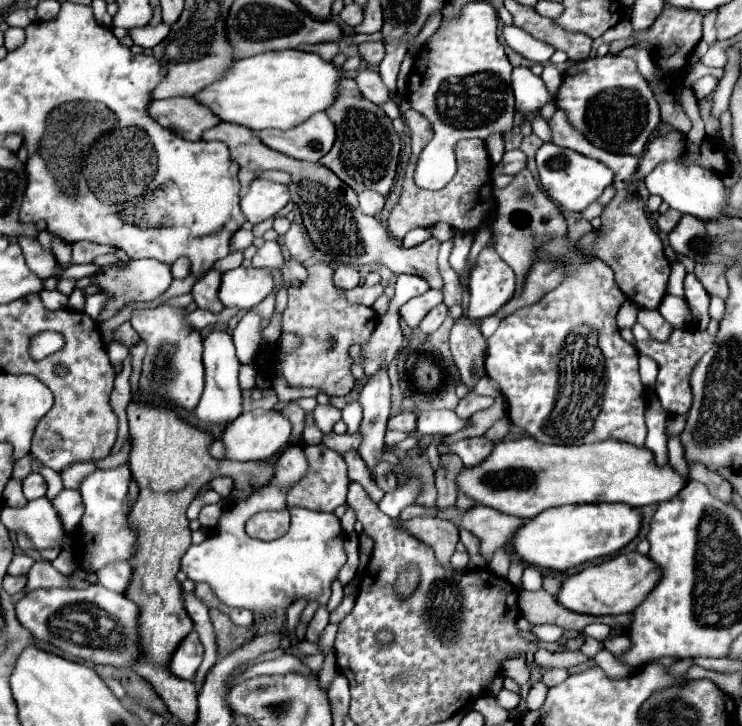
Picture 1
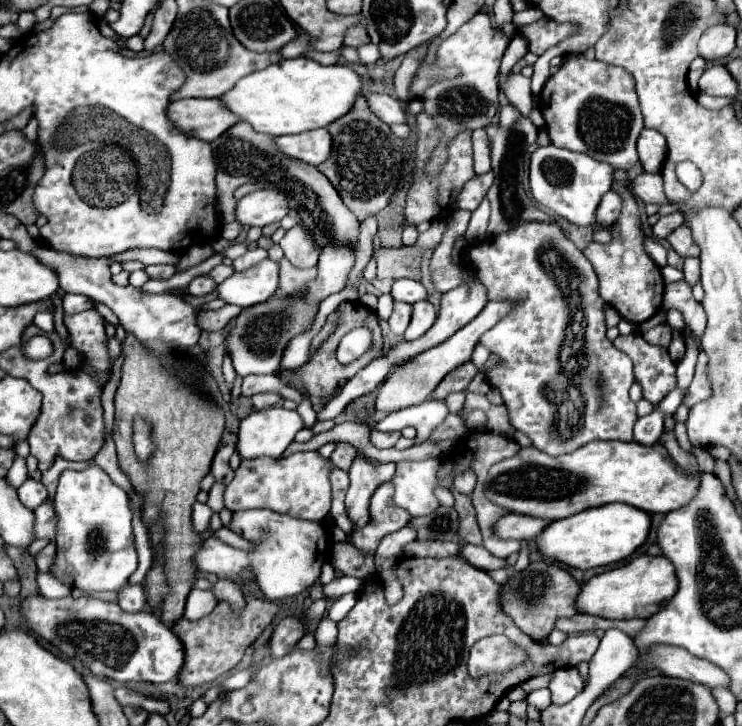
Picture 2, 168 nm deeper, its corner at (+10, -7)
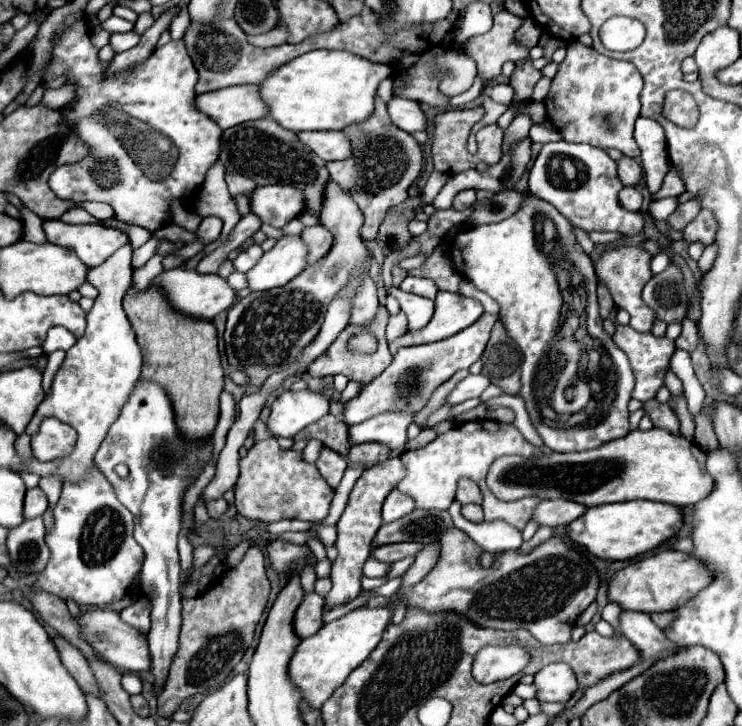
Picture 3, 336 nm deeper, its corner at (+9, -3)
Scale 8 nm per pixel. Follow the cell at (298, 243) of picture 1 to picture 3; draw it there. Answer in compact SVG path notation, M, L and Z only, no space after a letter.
M323 226L305 228L303 234L301 234L301 238L309 246L309 256L307 256L309 264L315 264L319 258L323 258L329 252L331 244L333 244L333 234L327 228L323 228Z

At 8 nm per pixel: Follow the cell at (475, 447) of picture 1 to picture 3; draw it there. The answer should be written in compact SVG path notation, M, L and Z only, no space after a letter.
M463 478L459 482L459 488L457 488L457 502L461 506L465 506L465 504L481 504L483 502L483 496L481 496L479 486L473 480Z

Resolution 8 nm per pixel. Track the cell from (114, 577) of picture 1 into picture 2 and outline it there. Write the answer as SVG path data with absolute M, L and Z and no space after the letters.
M126 584L118 590L118 604L126 612L138 612L146 606L146 592L142 584Z

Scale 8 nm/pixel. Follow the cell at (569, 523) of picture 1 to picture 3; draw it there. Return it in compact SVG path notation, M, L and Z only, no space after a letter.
M619 502L589 508L569 526L569 536L577 546L587 548L591 554L607 560L629 560L639 554L651 552L669 540L683 526L683 508L663 502Z

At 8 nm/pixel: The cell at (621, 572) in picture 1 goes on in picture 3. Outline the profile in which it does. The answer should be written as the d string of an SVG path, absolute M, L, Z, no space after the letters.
M663 550L617 572L609 586L609 600L621 604L623 610L637 610L647 614L673 611L687 604L687 600L695 598L697 592L711 584L711 580L713 572L703 562L695 560L695 556L677 550Z

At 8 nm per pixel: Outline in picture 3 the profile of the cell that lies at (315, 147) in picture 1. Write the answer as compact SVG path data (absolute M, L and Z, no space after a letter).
M299 132L299 140L325 162L347 160L351 156L351 142L343 132Z

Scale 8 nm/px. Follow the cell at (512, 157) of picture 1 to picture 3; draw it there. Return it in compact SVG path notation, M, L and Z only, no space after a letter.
M463 190L453 200L453 210L463 210L475 204L475 190Z

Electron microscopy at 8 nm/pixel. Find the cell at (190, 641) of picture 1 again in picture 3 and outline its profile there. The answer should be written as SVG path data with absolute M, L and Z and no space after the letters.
M93 610L93 612L83 612L81 618L91 620L91 646L95 648L99 658L105 658L109 664L113 664L119 670L127 672L141 672L151 668L151 658L149 658L149 644L139 630L127 626L117 612L113 610Z

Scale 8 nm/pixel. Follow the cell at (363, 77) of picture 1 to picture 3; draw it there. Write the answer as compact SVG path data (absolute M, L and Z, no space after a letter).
M393 98L387 108L389 108L389 116L391 116L393 124L399 126L401 130L413 134L417 130L425 130L427 128L427 118L425 118L419 102Z

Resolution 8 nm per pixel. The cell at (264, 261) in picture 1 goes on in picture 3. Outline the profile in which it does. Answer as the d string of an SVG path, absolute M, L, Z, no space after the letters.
M253 244L253 246L249 246L247 250L243 250L235 260L233 260L233 266L235 266L235 270L237 272L249 272L255 264L257 264L257 260L263 256L263 250L261 250L261 246L259 244Z

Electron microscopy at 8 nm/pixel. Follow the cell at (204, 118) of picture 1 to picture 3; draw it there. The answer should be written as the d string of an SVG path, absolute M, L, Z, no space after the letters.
M241 84L199 94L195 104L223 130L267 116L267 104L263 104L257 84Z

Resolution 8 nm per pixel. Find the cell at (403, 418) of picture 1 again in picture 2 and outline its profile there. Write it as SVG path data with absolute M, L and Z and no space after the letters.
M372 430L370 440L378 448L392 448L400 436L402 436L402 432L378 432L378 430Z

